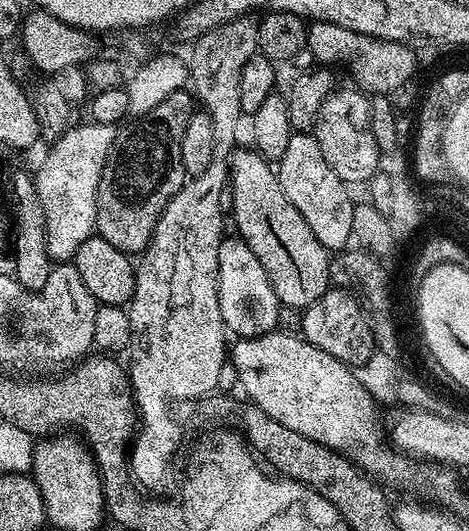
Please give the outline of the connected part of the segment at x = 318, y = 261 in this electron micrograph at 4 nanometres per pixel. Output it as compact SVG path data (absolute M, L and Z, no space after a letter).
M239 147L230 156L228 208L229 211L230 208L234 211L237 235L241 236L242 241L252 250L252 254L260 258L260 266L264 266L264 274L268 274L272 290L276 290L279 305L305 310L331 287L331 253L316 238L316 234L308 230L308 222L304 222L300 210L296 210L292 202L288 202L288 194L284 194L284 186L280 186L275 165L265 160L253 147Z

